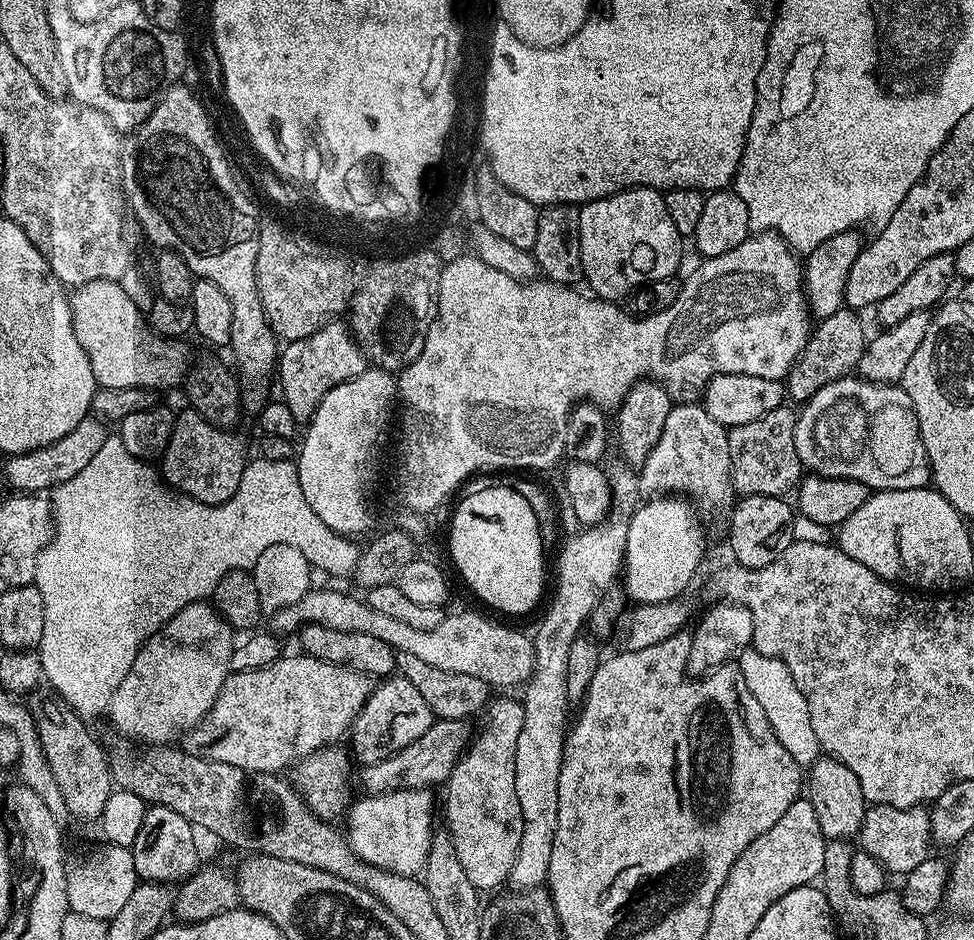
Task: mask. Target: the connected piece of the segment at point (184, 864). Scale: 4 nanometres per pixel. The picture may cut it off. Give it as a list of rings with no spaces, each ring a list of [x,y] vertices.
[[[153,804],[147,809],[142,826],[132,844],[134,870],[141,881],[153,884],[183,882],[201,867],[200,852],[196,849],[194,826],[182,818],[182,814],[161,804]]]

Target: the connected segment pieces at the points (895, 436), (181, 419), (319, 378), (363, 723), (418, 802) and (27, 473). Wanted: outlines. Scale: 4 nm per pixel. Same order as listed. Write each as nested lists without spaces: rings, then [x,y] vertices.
[[[851,374],[838,381],[830,382],[822,386],[814,393],[807,403],[799,409],[794,430],[794,446],[798,451],[801,465],[813,475],[822,477],[846,478],[847,480],[862,482],[871,491],[888,491],[890,489],[918,489],[927,487],[931,483],[931,466],[929,455],[926,454],[925,443],[922,442],[922,434],[918,430],[918,418],[914,414],[914,402],[910,402],[910,394],[902,386],[894,384],[870,384],[859,375]]]
[[[185,410],[179,413],[172,427],[170,442],[158,460],[164,483],[203,504],[221,504],[229,500],[234,490],[238,490],[238,482],[242,482],[246,463],[244,444],[236,434],[232,430],[216,428],[197,412]]]
[[[344,322],[327,324],[322,330],[310,334],[306,338],[289,340],[283,345],[278,356],[278,376],[280,372],[280,392],[283,402],[290,406],[290,414],[298,422],[312,419],[314,410],[334,390],[334,386],[342,386],[342,382],[350,382],[350,378],[358,378],[366,367],[366,354],[361,350],[352,335],[351,327]]]
[[[393,674],[381,679],[373,687],[367,702],[352,721],[351,755],[357,761],[360,759],[361,765],[373,764],[382,758],[390,758],[390,754],[402,750],[402,746],[410,746],[410,742],[422,738],[422,734],[426,734],[426,730],[430,730],[433,719],[433,712],[426,704],[426,699],[422,698],[417,687],[408,682],[404,676]]]
[[[403,788],[361,795],[361,800],[357,804],[355,801],[346,812],[346,839],[354,854],[362,858],[362,862],[394,874],[416,876],[423,873],[434,831],[430,793],[428,788]]]
[[[89,414],[83,418],[69,434],[63,435],[57,442],[50,442],[50,446],[42,446],[33,452],[23,452],[17,456],[8,456],[4,464],[4,476],[8,484],[20,494],[44,494],[56,488],[62,482],[70,482],[74,474],[80,473],[98,454],[108,435],[107,425]]]

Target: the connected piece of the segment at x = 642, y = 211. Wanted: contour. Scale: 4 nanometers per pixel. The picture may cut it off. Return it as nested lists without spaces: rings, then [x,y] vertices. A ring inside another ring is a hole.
[[[630,186],[613,196],[587,201],[580,208],[580,249],[584,280],[601,300],[620,302],[624,295],[624,299],[629,295],[630,290],[652,284],[656,280],[675,277],[675,272],[680,268],[680,244],[682,238],[678,230],[674,230],[670,214],[666,214],[664,192],[655,187]]]

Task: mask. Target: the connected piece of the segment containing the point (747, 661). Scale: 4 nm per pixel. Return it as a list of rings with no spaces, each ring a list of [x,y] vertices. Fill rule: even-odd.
[[[746,650],[738,657],[738,667],[742,678],[748,680],[750,694],[754,694],[758,706],[762,706],[762,714],[766,714],[778,742],[786,746],[790,758],[794,758],[794,762],[801,766],[810,766],[819,760],[822,755],[820,743],[818,734],[814,734],[814,726],[810,722],[806,698],[802,690],[798,690],[796,683],[790,679],[787,666],[773,656]]]

